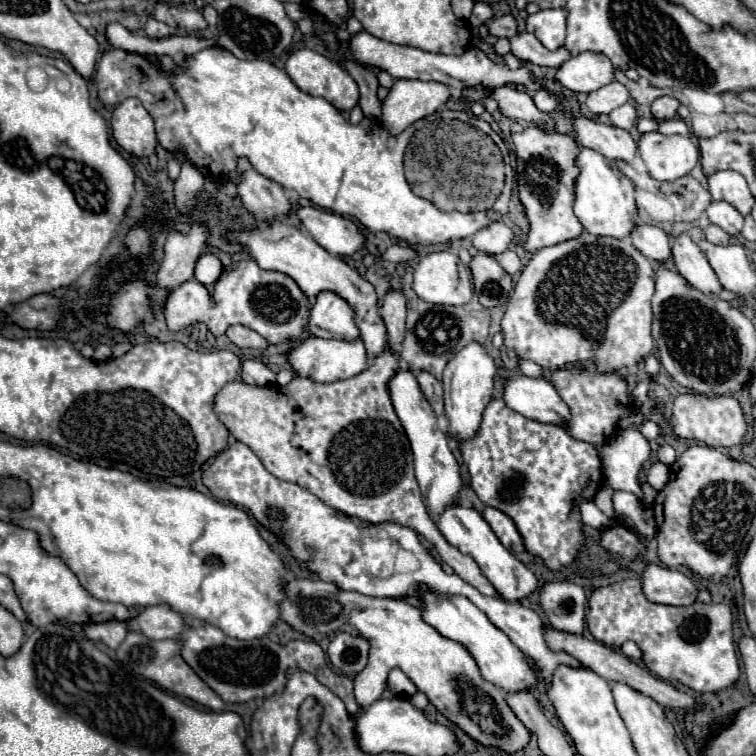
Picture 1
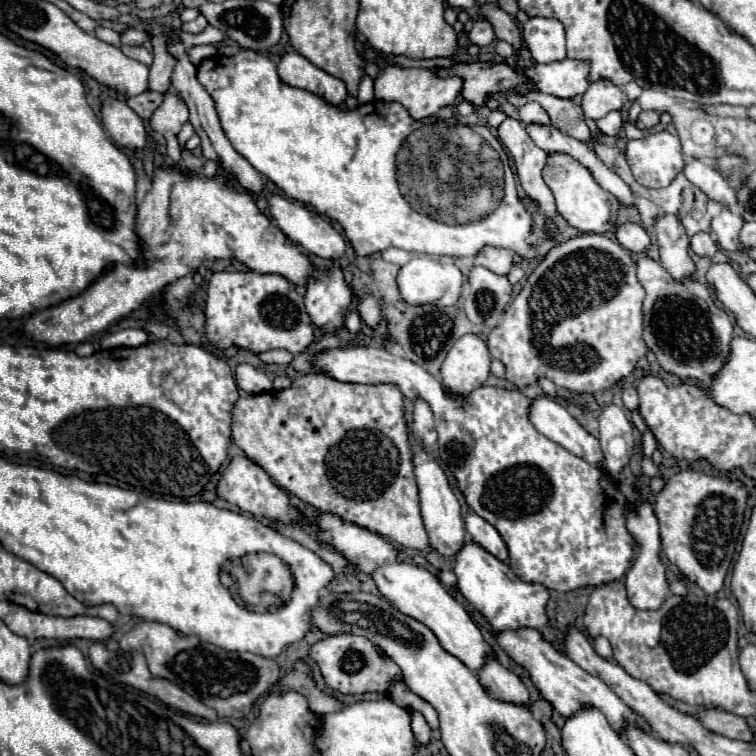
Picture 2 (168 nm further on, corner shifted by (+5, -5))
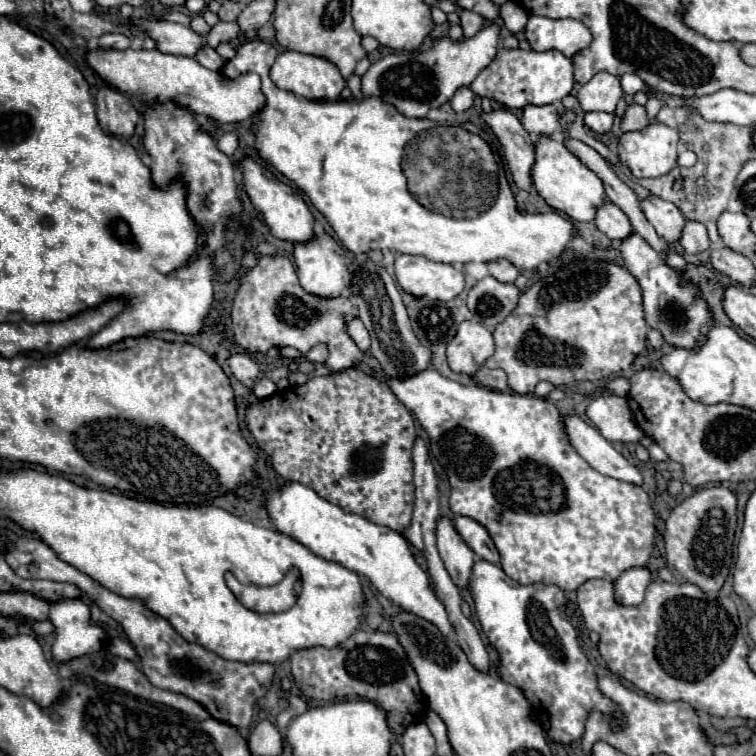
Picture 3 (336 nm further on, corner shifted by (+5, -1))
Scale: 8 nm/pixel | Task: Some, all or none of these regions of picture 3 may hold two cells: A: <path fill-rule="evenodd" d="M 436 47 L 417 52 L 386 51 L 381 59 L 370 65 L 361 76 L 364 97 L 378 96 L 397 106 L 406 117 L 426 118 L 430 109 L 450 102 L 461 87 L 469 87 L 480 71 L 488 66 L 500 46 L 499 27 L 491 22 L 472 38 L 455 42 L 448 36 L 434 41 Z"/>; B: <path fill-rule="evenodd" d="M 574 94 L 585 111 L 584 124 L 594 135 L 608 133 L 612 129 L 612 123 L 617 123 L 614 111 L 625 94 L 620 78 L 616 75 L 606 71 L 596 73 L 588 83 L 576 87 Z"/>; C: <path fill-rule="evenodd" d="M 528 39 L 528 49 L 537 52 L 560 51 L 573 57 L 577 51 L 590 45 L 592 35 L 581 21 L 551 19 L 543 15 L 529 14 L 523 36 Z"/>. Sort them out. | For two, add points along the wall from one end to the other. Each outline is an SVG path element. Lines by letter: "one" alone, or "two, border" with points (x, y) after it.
A: one
B: two, border (585, 112), (605, 111), (613, 114)
C: one

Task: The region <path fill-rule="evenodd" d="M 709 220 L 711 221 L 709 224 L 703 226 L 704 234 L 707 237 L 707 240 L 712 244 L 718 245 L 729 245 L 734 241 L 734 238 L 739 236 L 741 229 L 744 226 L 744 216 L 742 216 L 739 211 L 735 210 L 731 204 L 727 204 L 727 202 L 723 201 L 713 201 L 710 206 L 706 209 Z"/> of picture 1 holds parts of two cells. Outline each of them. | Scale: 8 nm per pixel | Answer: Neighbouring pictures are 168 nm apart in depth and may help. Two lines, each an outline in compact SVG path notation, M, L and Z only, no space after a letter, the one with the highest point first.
M713 201L711 202L710 206L706 209L707 215L709 220L711 221L709 224L714 224L714 226L720 226L723 228L724 232L728 232L731 237L735 238L739 236L741 229L744 226L744 216L742 216L739 211L735 210L731 204L727 204L727 202L723 201Z
M707 224L703 226L704 234L707 237L707 240L711 242L712 244L718 244L718 245L729 245L729 243L732 243L734 241L734 238L731 237L728 232L724 232L723 228L720 228L720 226L714 226L714 224Z

